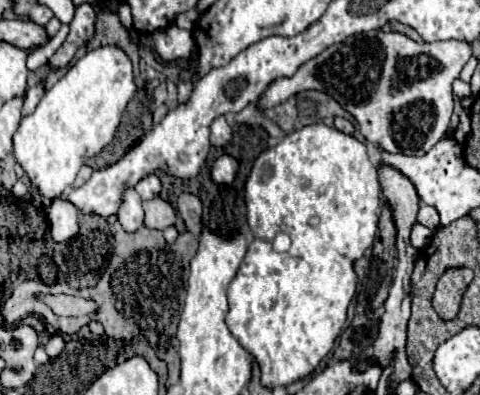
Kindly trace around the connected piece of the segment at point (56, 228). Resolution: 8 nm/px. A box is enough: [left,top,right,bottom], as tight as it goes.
[47,195,79,243]

